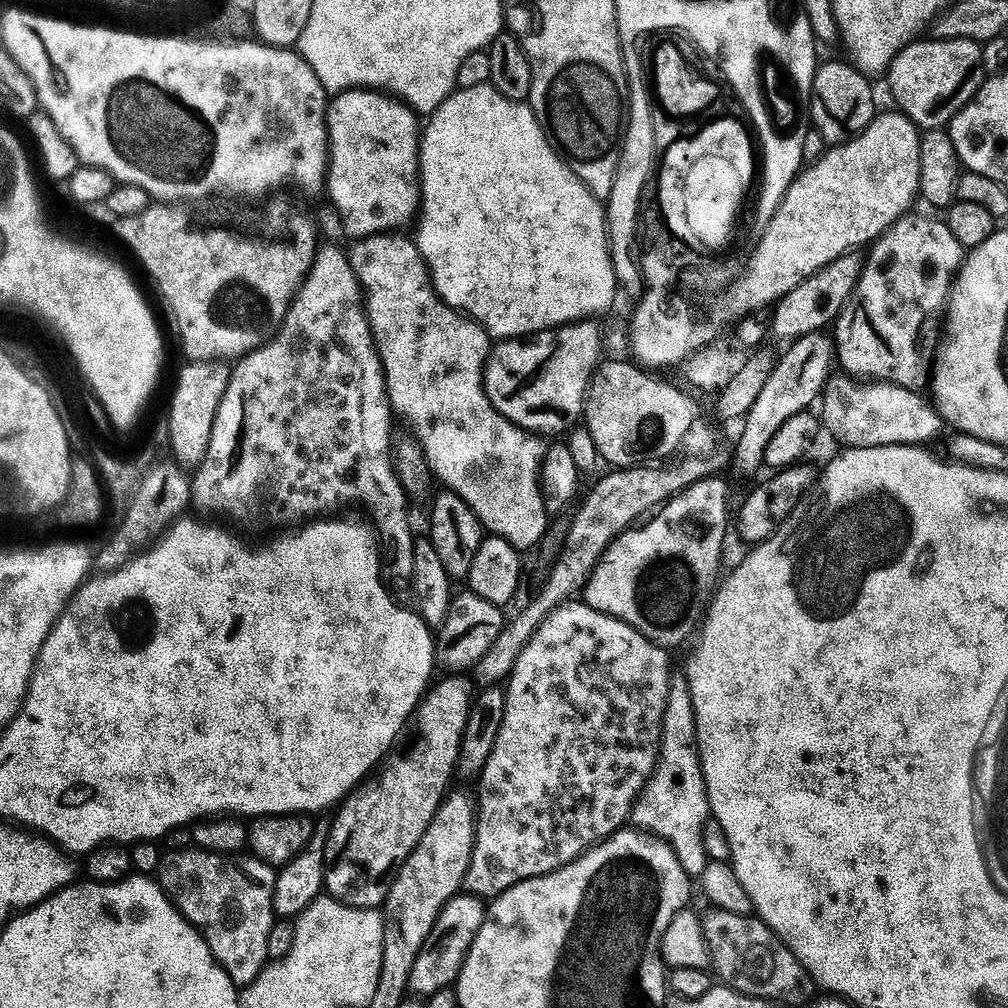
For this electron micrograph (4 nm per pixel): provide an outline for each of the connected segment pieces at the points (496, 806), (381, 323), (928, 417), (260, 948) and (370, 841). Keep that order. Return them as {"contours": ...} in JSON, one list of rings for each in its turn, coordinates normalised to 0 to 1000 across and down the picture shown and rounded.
{"contours":[[[[564,597],[560,598],[556,602],[550,604],[546,610],[544,610],[536,621],[534,621],[532,627],[526,633],[523,641],[518,645],[517,651],[514,652],[512,660],[508,665],[506,674],[502,679],[502,692],[501,692],[501,712],[497,718],[496,727],[493,730],[493,735],[490,736],[490,742],[494,742],[496,746],[498,744],[504,744],[504,752],[508,752],[508,772],[474,772],[474,782],[476,782],[476,794],[474,790],[474,805],[480,810],[508,810],[508,855],[506,857],[500,857],[496,859],[496,853],[494,849],[486,849],[486,845],[474,845],[474,847],[468,847],[468,853],[470,855],[470,861],[466,861],[464,864],[466,867],[466,873],[460,873],[459,884],[469,889],[475,889],[477,891],[491,891],[497,889],[502,883],[506,883],[514,875],[522,875],[526,871],[534,871],[535,869],[541,869],[547,865],[553,865],[555,861],[560,861],[565,855],[569,855],[574,849],[578,849],[584,841],[592,838],[597,833],[602,833],[603,830],[608,829],[611,825],[616,824],[624,816],[627,809],[627,802],[631,798],[631,793],[634,792],[635,786],[642,780],[643,773],[651,765],[651,755],[655,752],[655,733],[659,727],[659,709],[661,708],[661,700],[663,699],[663,693],[665,692],[665,681],[667,680],[667,672],[669,670],[669,664],[667,664],[667,655],[665,652],[664,644],[655,643],[641,633],[633,625],[629,625],[629,621],[625,621],[621,617],[617,617],[613,613],[608,611],[602,611],[600,607],[594,607],[589,605],[585,600],[578,597]]],[[[378,232],[368,234],[362,238],[354,238],[348,243],[347,257],[349,267],[355,277],[357,277],[358,287],[363,295],[363,309],[365,318],[369,324],[369,334],[373,340],[373,346],[377,352],[377,358],[381,364],[381,374],[385,380],[385,394],[389,400],[390,410],[397,413],[406,421],[408,432],[411,433],[422,448],[423,458],[427,462],[432,475],[445,488],[456,492],[466,502],[466,506],[473,511],[480,524],[489,532],[496,532],[502,538],[509,540],[517,550],[523,550],[527,544],[532,544],[540,536],[540,531],[544,528],[544,517],[546,511],[541,500],[541,490],[537,485],[536,465],[540,455],[542,440],[535,432],[523,429],[521,425],[515,425],[510,419],[506,419],[491,405],[486,399],[484,389],[480,386],[480,364],[484,361],[484,352],[490,344],[489,334],[484,332],[482,326],[468,316],[453,310],[446,305],[441,298],[433,290],[433,285],[429,282],[429,273],[425,271],[425,263],[422,262],[419,252],[415,248],[412,237],[401,235],[401,232]]],[[[824,374],[817,396],[818,426],[833,436],[839,444],[908,443],[920,441],[938,426],[938,420],[928,404],[906,386],[891,384],[879,378],[864,378],[855,383],[844,374]]],[[[197,839],[186,840],[179,841],[176,845],[164,844],[160,848],[157,876],[171,892],[175,902],[200,926],[212,950],[224,962],[226,969],[235,978],[251,976],[267,955],[268,923],[276,912],[270,898],[275,862],[249,847],[223,847],[207,845]]],[[[434,674],[413,701],[411,717],[407,722],[409,735],[406,736],[405,742],[399,743],[398,746],[386,746],[372,769],[362,774],[336,799],[321,844],[321,879],[324,888],[330,893],[348,901],[380,902],[397,860],[403,855],[403,851],[407,851],[415,835],[419,835],[419,827],[423,827],[431,808],[440,797],[446,784],[444,777],[447,776],[448,769],[452,770],[454,766],[455,746],[470,695],[469,688],[464,688],[466,679],[463,674],[440,674],[444,675]]]]}

